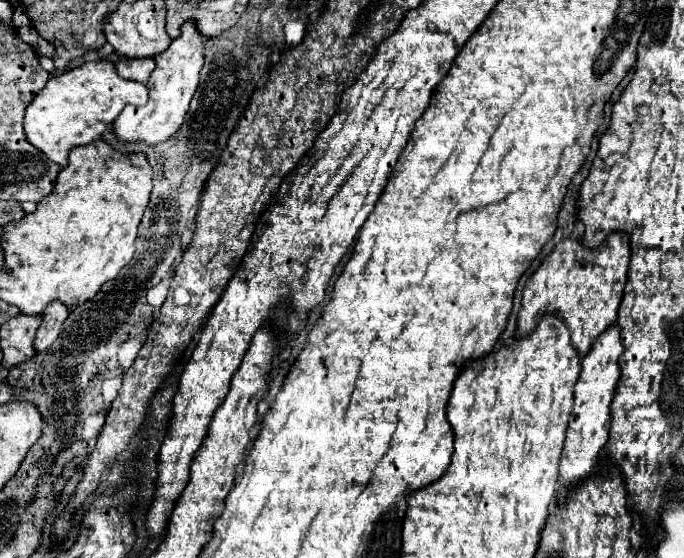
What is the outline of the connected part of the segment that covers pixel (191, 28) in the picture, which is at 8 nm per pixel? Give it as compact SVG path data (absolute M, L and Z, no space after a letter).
M188 20L182 26L182 34L172 40L170 48L162 54L156 54L156 68L150 76L150 80L146 82L150 98L146 102L146 106L128 106L124 108L124 112L120 112L120 116L114 120L114 132L120 140L144 140L148 144L160 144L164 140L168 140L184 122L184 116L188 112L190 100L196 92L196 86L200 82L200 70L204 66L204 42L206 38L198 32L196 22Z

